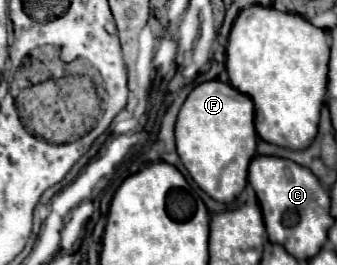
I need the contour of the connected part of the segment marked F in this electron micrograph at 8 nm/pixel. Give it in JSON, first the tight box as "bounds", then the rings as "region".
{"bounds":[176,81,256,203],"region":[[[222,81],[198,85],[184,101],[176,121],[178,155],[196,185],[218,203],[232,203],[246,187],[248,165],[256,157],[254,103]]]}

